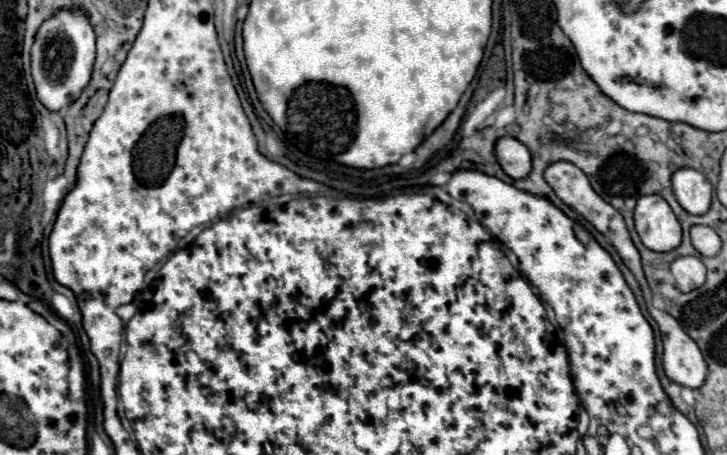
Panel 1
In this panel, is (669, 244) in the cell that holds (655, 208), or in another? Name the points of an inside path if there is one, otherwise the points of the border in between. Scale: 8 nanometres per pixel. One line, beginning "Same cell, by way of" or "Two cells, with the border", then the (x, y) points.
Same cell, by way of (664, 230)

